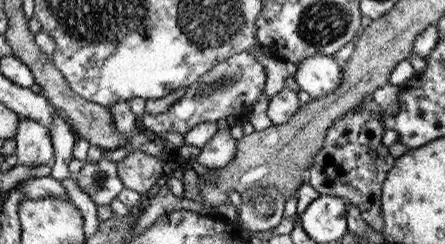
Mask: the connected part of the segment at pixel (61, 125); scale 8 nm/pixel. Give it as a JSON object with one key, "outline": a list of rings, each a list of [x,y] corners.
{"outline":[[[54,109],[51,116],[53,120],[50,122],[49,133],[52,148],[54,148],[55,161],[52,164],[50,175],[59,181],[65,178],[75,180],[68,165],[73,158],[72,149],[74,142],[77,140],[77,136],[72,131],[70,123],[58,109]]]}

